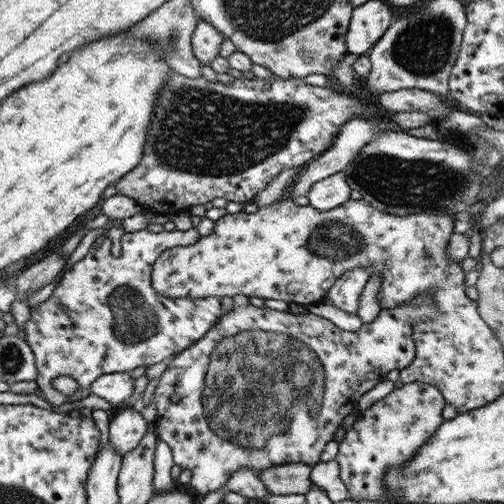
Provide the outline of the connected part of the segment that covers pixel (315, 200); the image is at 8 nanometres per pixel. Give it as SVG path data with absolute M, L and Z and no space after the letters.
M343 171L336 172L309 187L306 194L308 206L317 212L328 212L346 202L350 191Z

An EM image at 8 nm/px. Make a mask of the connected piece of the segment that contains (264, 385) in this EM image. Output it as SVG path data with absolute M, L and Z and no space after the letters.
M423 292L421 296L413 298L407 304L389 308L389 310L380 310L377 316L368 323L362 323L356 332L347 332L340 330L329 320L315 316L313 313L303 315L294 315L288 311L279 311L267 307L255 307L249 302L243 306L233 304L231 311L222 314L215 324L207 330L207 333L199 340L195 341L192 346L176 353L165 371L156 379L157 385L153 390L153 404L155 404L155 434L157 440L165 442L170 448L172 461L175 466L179 466L180 470L189 470L190 482L189 486L197 492L197 499L204 497L208 492L213 492L217 488L224 487L227 480L239 468L249 468L253 472L263 472L269 466L279 466L289 463L303 463L314 465L319 462L319 454L323 452L326 442L333 440L335 430L341 425L343 416L347 416L356 407L356 403L361 394L365 394L367 390L371 390L375 384L379 384L385 380L385 375L391 370L402 370L405 366L411 364L415 356L415 348L410 338L411 323L415 319L425 319L433 317L435 306L431 300L429 292Z

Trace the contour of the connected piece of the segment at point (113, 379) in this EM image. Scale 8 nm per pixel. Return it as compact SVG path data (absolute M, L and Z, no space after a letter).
M128 372L101 374L89 385L89 394L104 398L111 406L115 406L131 394L133 381Z

